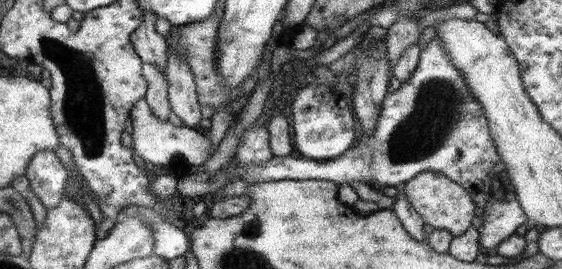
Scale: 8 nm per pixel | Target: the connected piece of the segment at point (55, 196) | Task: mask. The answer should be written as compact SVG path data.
M51 150L37 152L29 163L24 177L29 181L33 193L47 209L56 208L66 195L64 186L69 180L69 171Z

